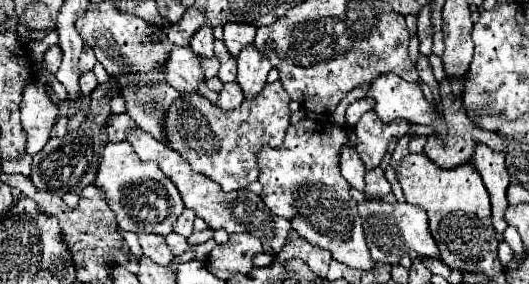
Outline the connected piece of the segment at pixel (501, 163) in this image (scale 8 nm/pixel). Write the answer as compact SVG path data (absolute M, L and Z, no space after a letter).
M483 143L477 145L475 169L479 171L489 195L491 195L491 209L493 209L493 225L497 233L503 233L507 229L507 223L503 219L505 209L509 207L507 201L507 187L509 187L509 173L505 169L505 153L491 151Z

